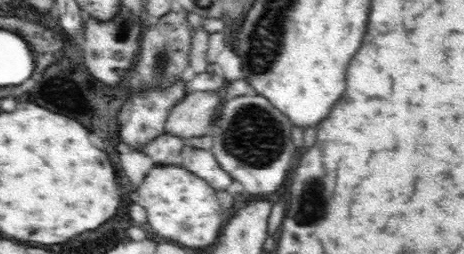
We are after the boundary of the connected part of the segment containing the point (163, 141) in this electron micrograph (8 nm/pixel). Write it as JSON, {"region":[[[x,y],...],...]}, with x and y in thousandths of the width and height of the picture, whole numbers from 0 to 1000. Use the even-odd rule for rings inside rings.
{"region":[[[353,524],[319,555],[302,594],[328,626],[336,650],[386,650],[390,630],[390,587],[401,575],[397,547],[377,531]]]}

